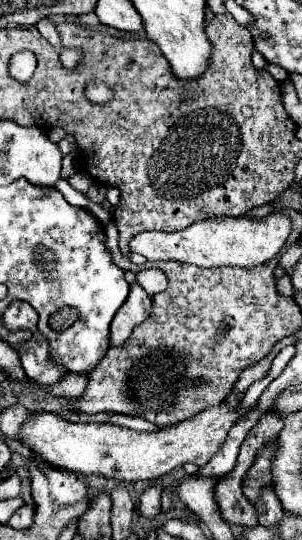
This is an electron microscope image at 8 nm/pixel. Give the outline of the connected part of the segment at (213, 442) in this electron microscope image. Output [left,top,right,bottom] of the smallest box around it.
[20,400,250,482]

